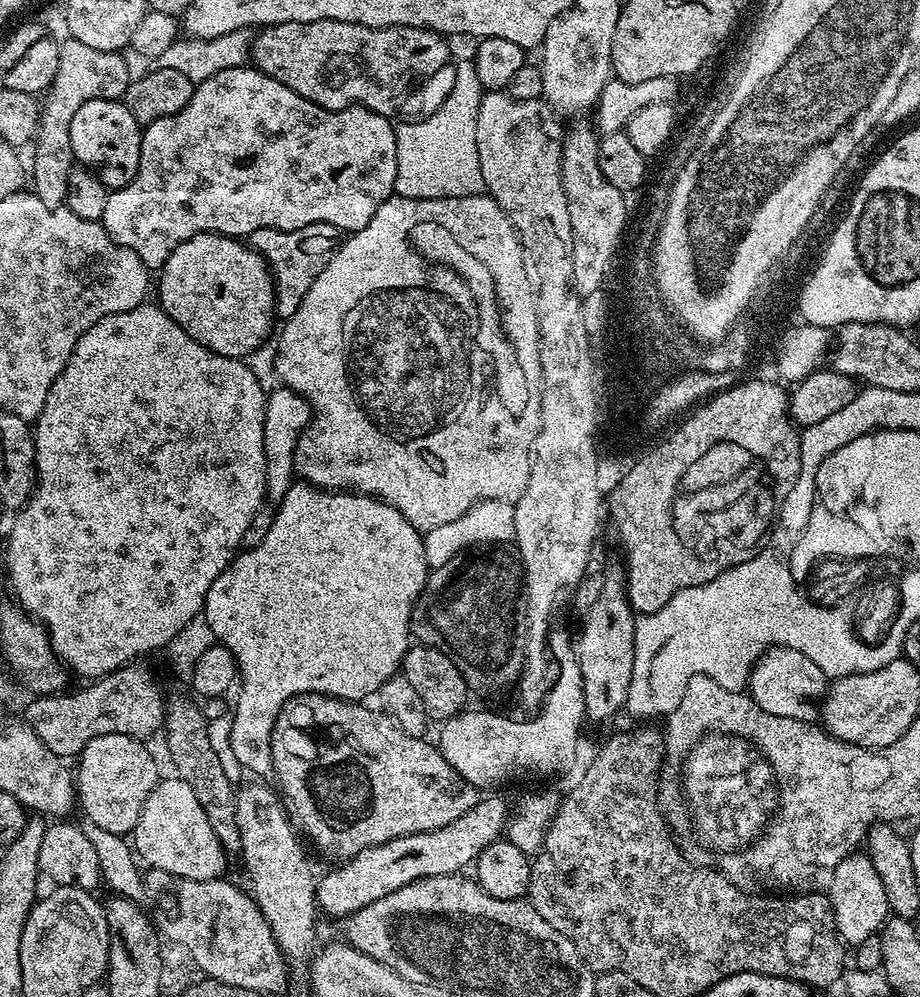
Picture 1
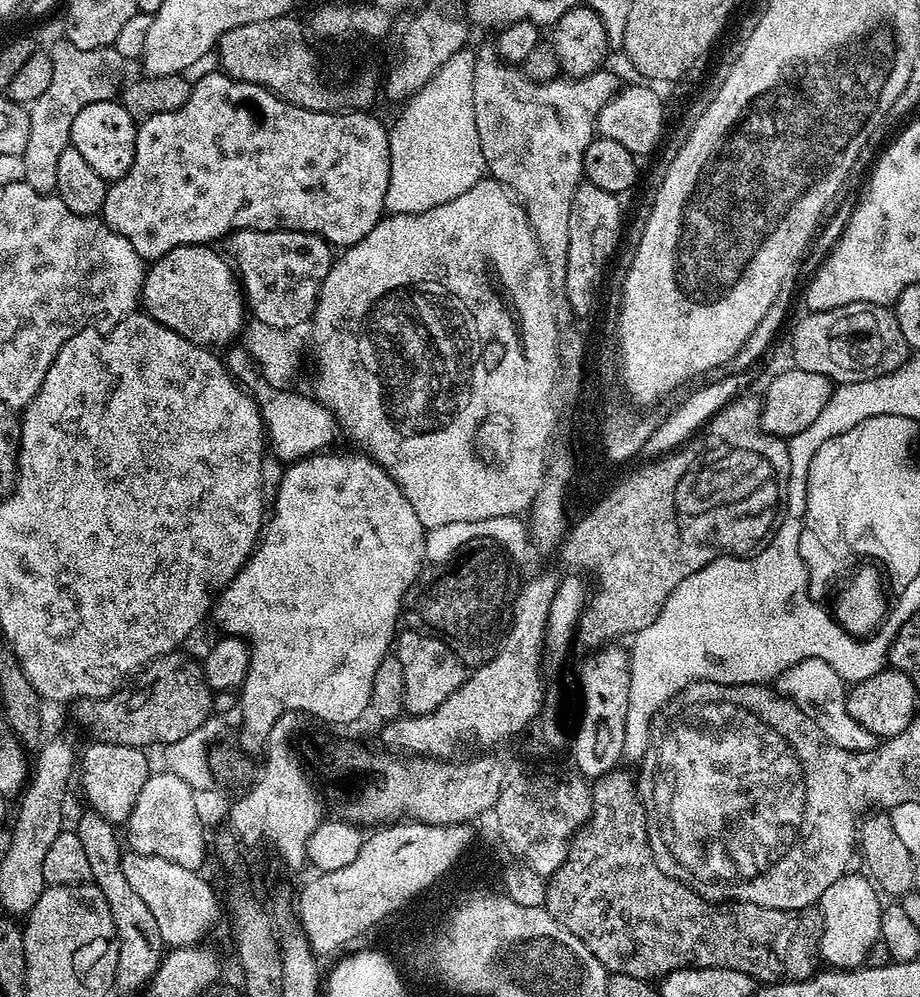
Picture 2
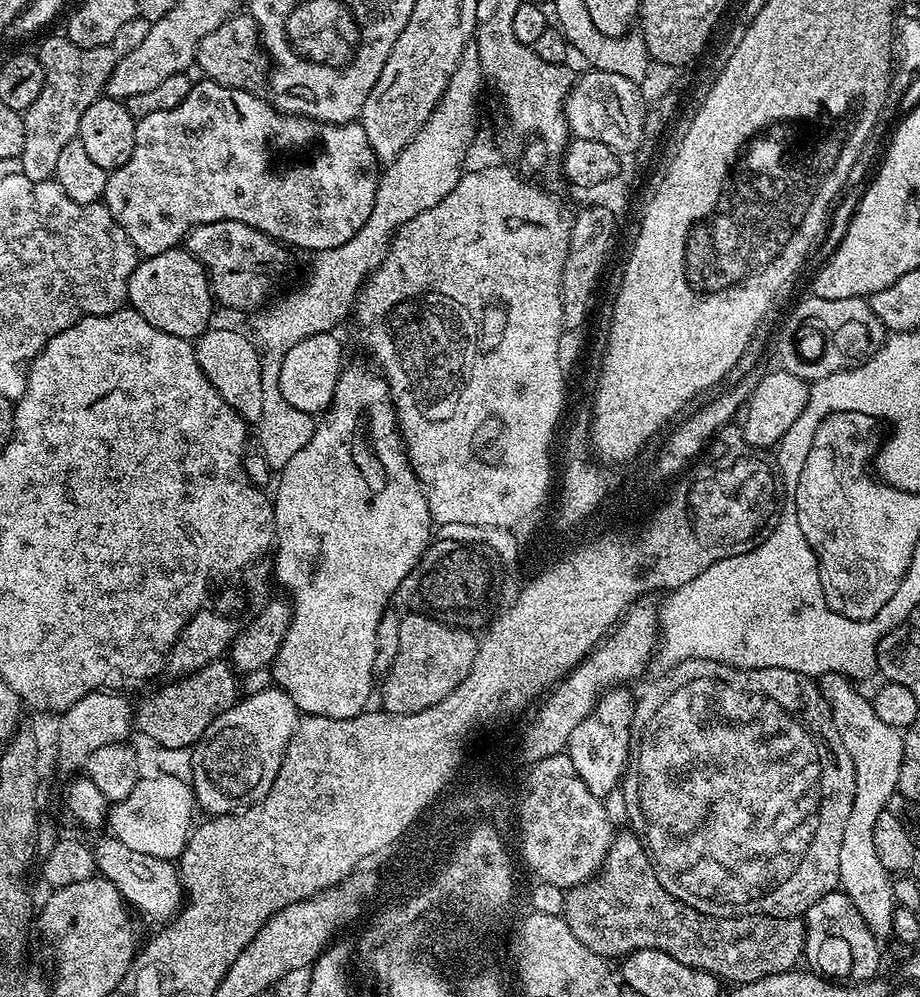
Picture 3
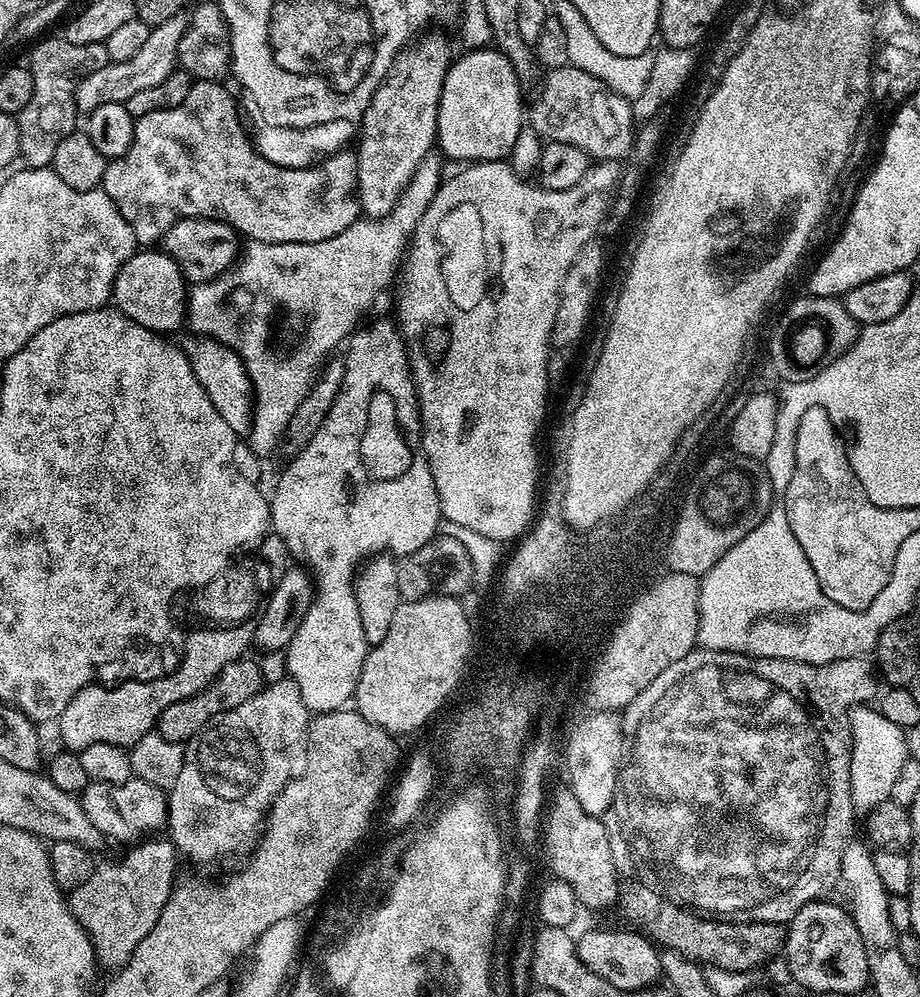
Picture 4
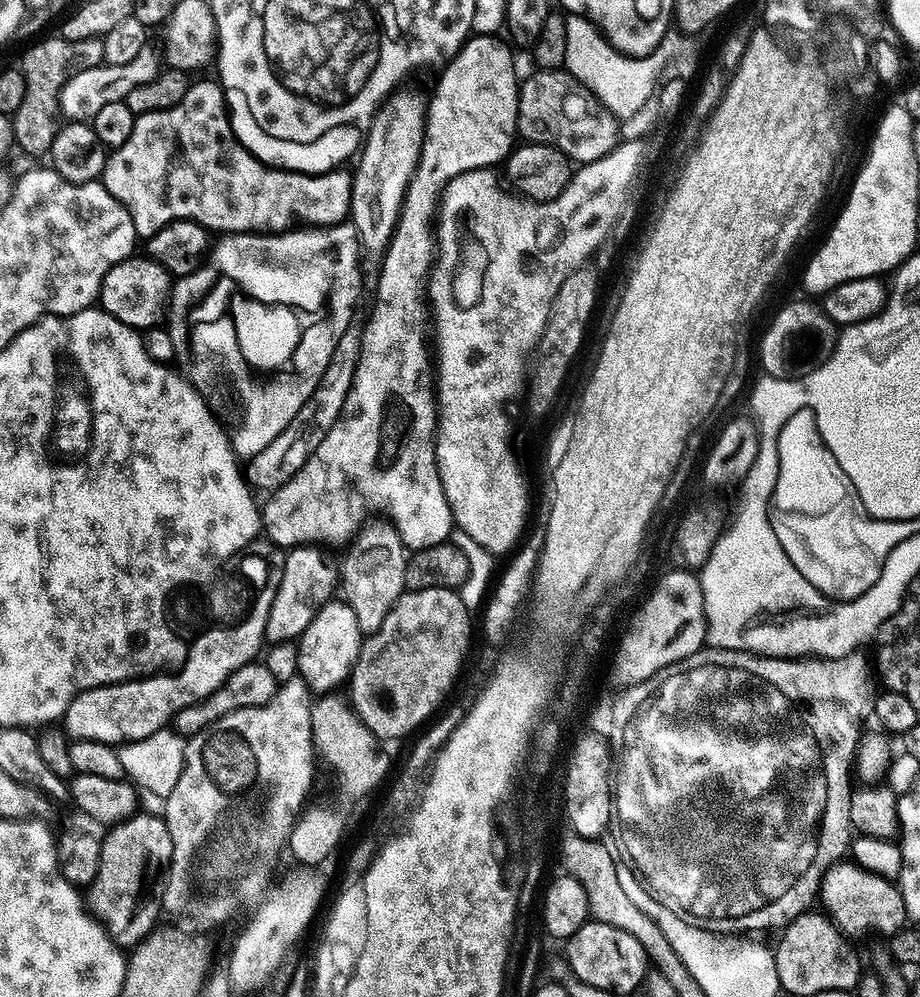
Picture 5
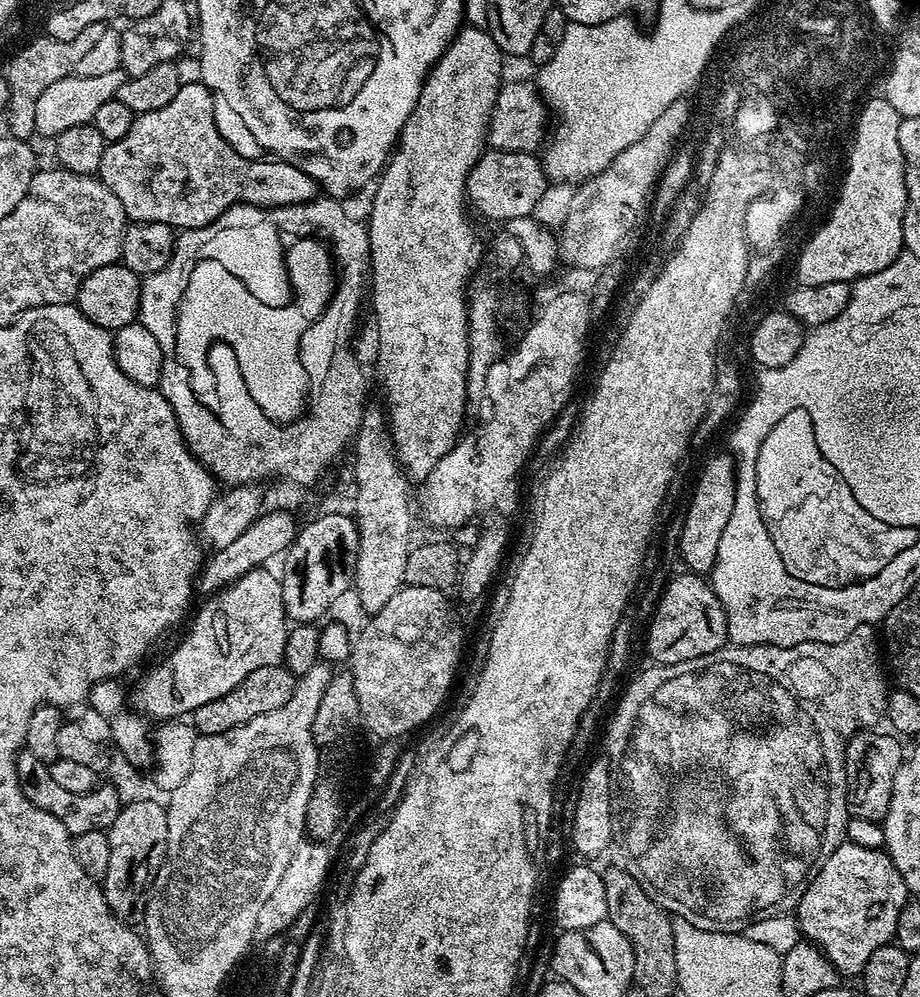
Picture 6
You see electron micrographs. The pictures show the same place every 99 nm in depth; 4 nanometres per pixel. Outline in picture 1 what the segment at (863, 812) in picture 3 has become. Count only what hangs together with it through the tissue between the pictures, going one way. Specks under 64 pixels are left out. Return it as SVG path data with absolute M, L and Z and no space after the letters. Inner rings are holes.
M769 648L756 659L752 665L752 672L748 676L747 691L752 701L766 714L778 714L778 718L794 718L795 720L811 721L812 711L817 711L818 701L823 697L828 685L829 677L825 676L806 654L789 648Z

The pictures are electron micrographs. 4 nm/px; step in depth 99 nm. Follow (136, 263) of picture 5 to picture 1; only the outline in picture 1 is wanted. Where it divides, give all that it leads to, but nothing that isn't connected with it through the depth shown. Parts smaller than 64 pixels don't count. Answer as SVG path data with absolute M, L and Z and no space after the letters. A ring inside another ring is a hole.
M217 232L194 234L186 242L182 242L166 258L164 267L159 269L160 300L158 307L190 338L194 338L202 346L223 356L247 358L249 354L269 339L268 331L274 321L274 281L267 260L253 250L243 239L235 236L223 236Z

